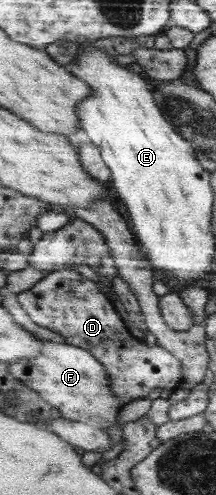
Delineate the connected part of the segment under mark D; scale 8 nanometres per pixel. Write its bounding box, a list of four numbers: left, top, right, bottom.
[16,269,183,405]

